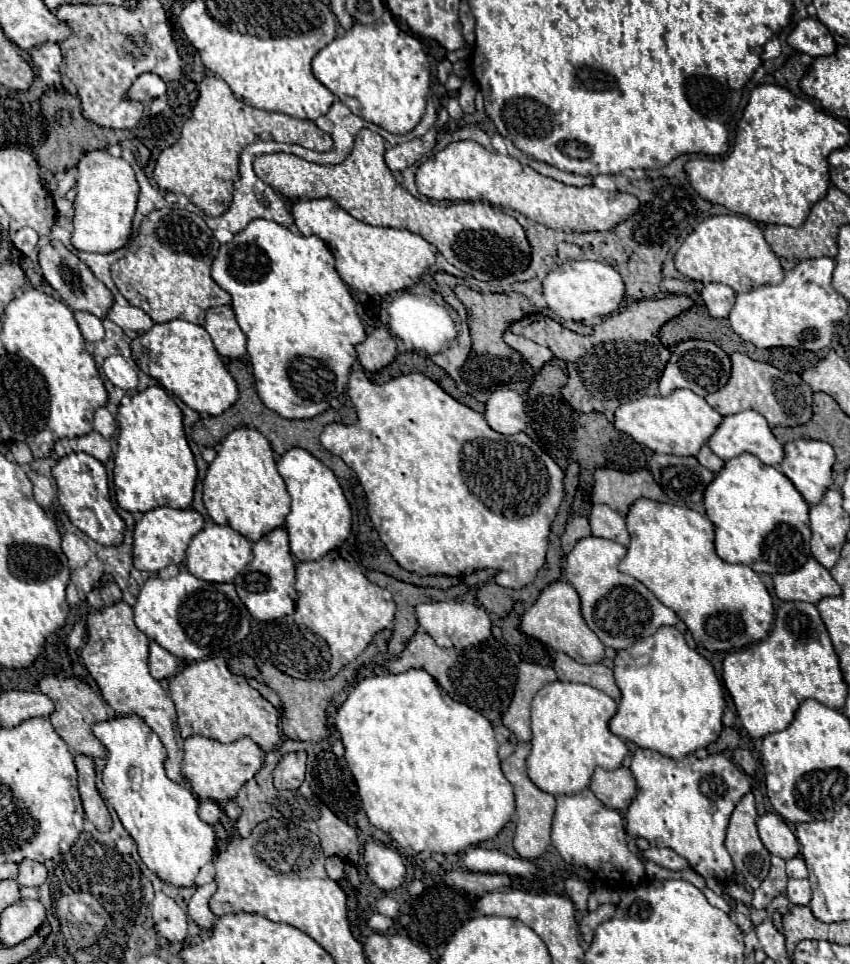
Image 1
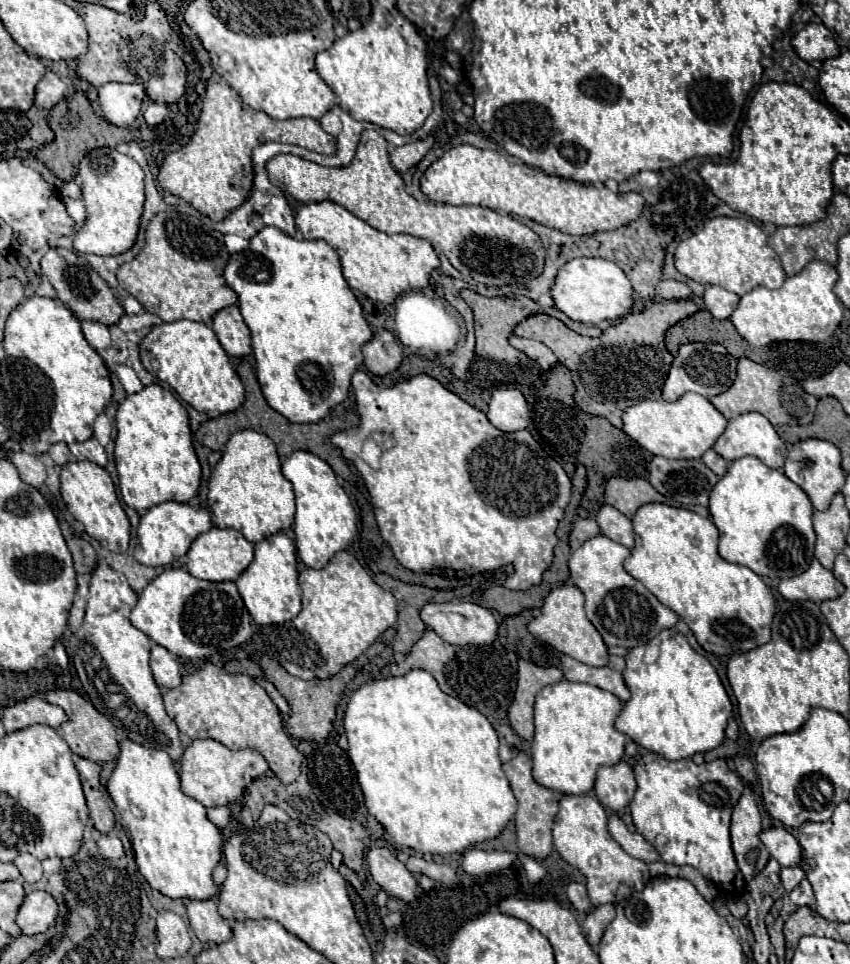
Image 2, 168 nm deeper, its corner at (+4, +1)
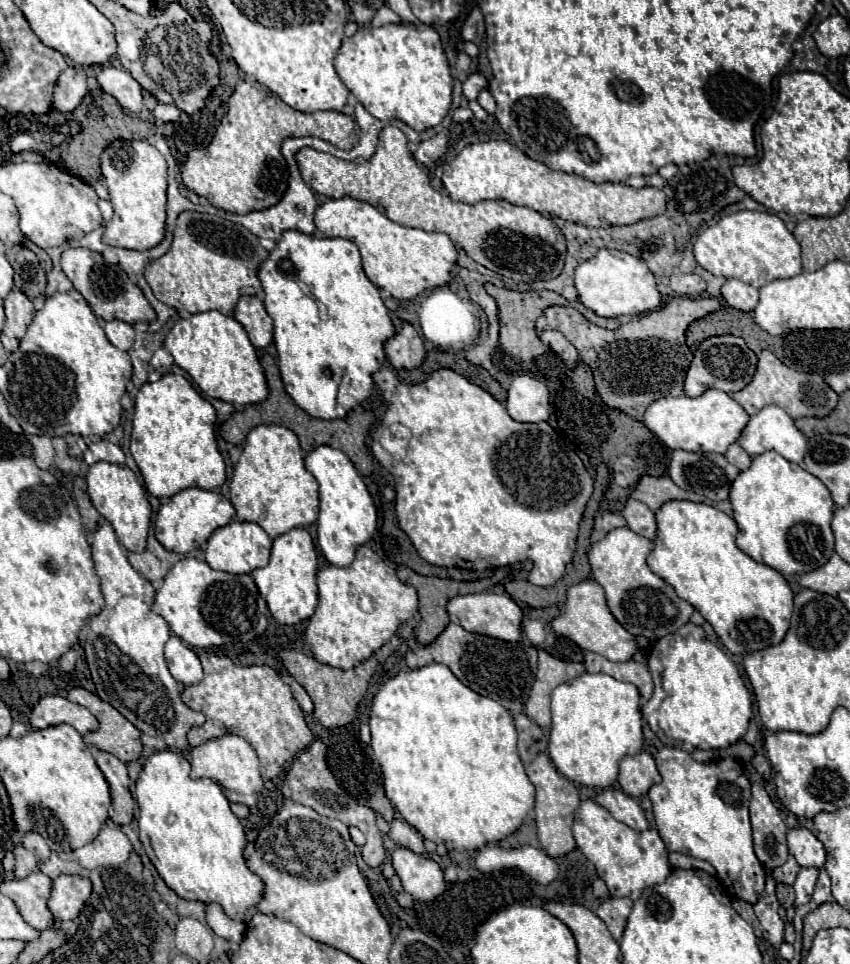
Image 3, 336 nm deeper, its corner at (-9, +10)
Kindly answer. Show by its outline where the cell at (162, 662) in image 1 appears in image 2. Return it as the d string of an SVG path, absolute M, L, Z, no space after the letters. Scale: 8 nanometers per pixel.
M161 645L151 647L151 671L153 671L153 677L159 687L173 689L173 687L179 687L179 683L181 683L179 663Z

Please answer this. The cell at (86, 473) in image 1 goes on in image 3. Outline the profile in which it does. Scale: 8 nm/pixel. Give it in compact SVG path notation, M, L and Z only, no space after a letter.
M96 462L96 464L88 466L86 484L88 484L88 494L90 494L94 508L112 524L118 542L130 552L144 550L152 510L150 510L150 504L144 496L142 486L138 484L134 472L128 466L110 464L110 462Z

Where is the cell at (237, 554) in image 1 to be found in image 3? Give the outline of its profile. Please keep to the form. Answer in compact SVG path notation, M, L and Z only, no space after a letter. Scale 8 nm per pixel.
M232 520L230 524L212 532L212 536L206 542L204 554L206 554L208 566L214 570L222 570L230 574L250 574L252 570L268 564L270 548L272 548L272 540L258 524Z

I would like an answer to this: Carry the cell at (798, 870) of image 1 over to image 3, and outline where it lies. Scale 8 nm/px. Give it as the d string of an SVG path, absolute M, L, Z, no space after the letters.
M800 868L800 872L798 872L798 876L796 876L796 882L794 882L796 902L787 909L785 924L792 923L796 907L800 906L800 904L810 902L810 896L812 896L812 892L814 892L816 880L818 880L818 870L816 870L816 868Z

